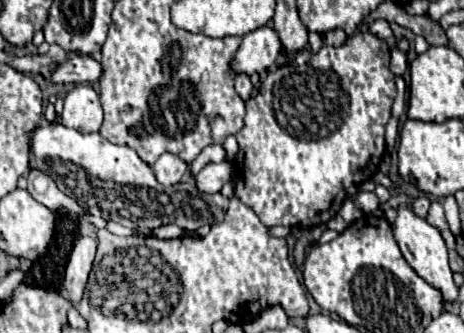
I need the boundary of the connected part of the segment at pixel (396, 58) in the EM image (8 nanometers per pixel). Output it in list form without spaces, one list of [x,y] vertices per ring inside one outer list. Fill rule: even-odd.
[[[399,49],[391,51],[391,69],[395,75],[403,75],[407,71],[407,57]]]

